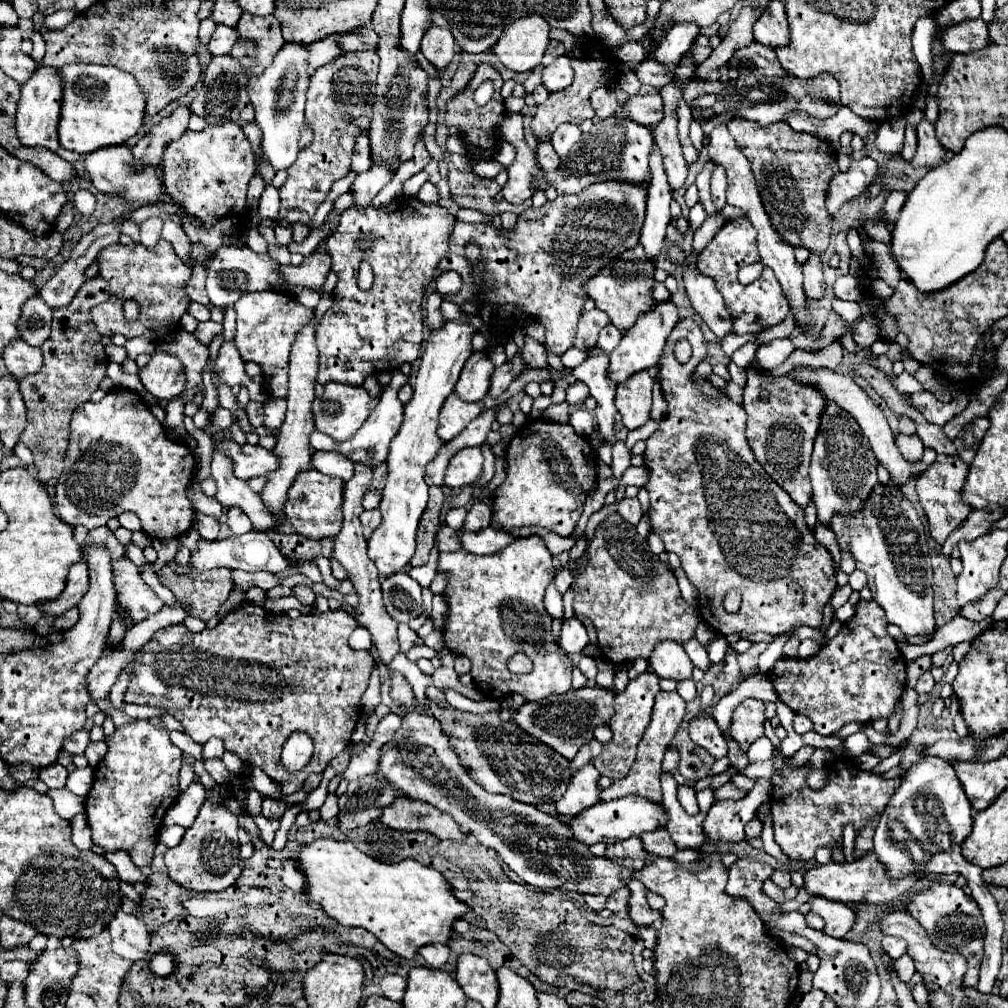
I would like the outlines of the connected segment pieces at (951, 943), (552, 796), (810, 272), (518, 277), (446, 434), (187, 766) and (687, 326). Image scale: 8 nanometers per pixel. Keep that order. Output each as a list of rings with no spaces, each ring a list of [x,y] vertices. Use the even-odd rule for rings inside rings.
[[[934,883],[932,887],[914,893],[906,905],[906,911],[924,927],[932,945],[936,945],[942,951],[960,953],[968,959],[968,971],[962,979],[962,985],[976,987],[978,971],[984,955],[984,921],[976,901],[956,885]]]
[[[430,701],[432,715],[440,721],[442,733],[450,737],[450,747],[468,769],[470,777],[482,785],[488,793],[508,795],[514,801],[542,805],[558,801],[572,777],[570,763],[540,739],[522,731],[514,721],[502,721],[498,711],[474,715],[454,709],[450,705],[440,707]]]
[[[810,255],[810,261],[806,263],[806,297],[808,299],[822,299],[826,291],[824,275],[822,275],[822,263],[818,255]]]
[[[604,181],[594,183],[576,195],[556,197],[540,209],[526,209],[518,217],[514,231],[496,231],[494,225],[486,223],[456,221],[450,235],[450,251],[440,261],[438,269],[458,271],[462,277],[462,289],[454,293],[460,297],[456,299],[460,303],[464,303],[462,299],[468,301],[472,295],[478,295],[482,301],[492,299],[496,307],[504,305],[508,311],[514,311],[514,305],[522,303],[536,321],[546,325],[546,347],[552,353],[562,355],[574,345],[576,323],[582,315],[584,301],[588,299],[586,293],[582,293],[582,281],[594,277],[594,273],[618,257],[618,253],[638,245],[646,215],[646,197],[648,181],[640,185]],[[470,243],[476,243],[482,249],[488,269],[486,285],[474,281],[470,267],[466,267],[466,257],[462,257],[462,249]]]
[[[450,393],[446,403],[440,409],[438,415],[438,437],[442,441],[450,441],[452,437],[456,437],[472,419],[476,419],[480,415],[480,405],[478,403],[466,403],[462,401],[456,393]]]
[[[182,755],[182,769],[180,769],[180,791],[186,791],[186,787],[194,781],[194,757]]]
[[[680,319],[670,333],[664,353],[658,361],[660,391],[670,403],[668,415],[658,429],[646,439],[644,467],[648,469],[648,483],[644,489],[650,495],[652,529],[664,541],[666,551],[680,557],[688,581],[698,589],[698,609],[702,619],[714,631],[728,635],[738,631],[782,635],[792,627],[822,625],[822,609],[836,589],[836,571],[832,555],[814,539],[804,523],[804,511],[790,501],[790,495],[772,481],[772,477],[758,465],[746,441],[746,411],[742,405],[730,401],[710,381],[692,379],[696,367],[706,357],[706,341],[694,319]],[[678,339],[688,339],[692,357],[686,365],[674,359],[674,345]],[[730,589],[742,593],[742,607],[736,615],[728,615],[722,607],[724,595]]]

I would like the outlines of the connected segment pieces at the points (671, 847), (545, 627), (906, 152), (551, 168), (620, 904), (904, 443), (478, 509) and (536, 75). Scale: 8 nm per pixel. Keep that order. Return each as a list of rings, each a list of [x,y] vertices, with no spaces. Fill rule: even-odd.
[[[660,829],[654,833],[644,833],[642,841],[650,853],[656,853],[660,857],[674,857],[674,853],[678,851],[666,829]]]
[[[536,535],[526,539],[516,539],[502,551],[494,555],[474,555],[464,549],[452,551],[452,553],[440,553],[438,557],[438,573],[448,575],[448,585],[444,589],[444,597],[448,603],[448,625],[444,629],[444,643],[446,647],[456,653],[464,655],[472,661],[472,679],[478,685],[478,689],[490,697],[490,699],[502,699],[512,693],[524,695],[528,701],[542,701],[550,695],[560,695],[572,689],[572,661],[566,653],[562,653],[562,647],[556,645],[552,637],[552,619],[544,609],[544,591],[554,579],[554,565],[552,555],[546,549],[544,541]],[[524,651],[534,661],[534,671],[528,675],[514,675],[508,671],[506,661],[518,653]]]
[[[908,123],[906,125],[906,141],[904,141],[904,149],[902,149],[900,157],[904,161],[910,161],[914,157],[914,153],[916,153],[916,127]]]
[[[540,139],[538,147],[536,147],[536,155],[538,155],[538,163],[542,167],[544,173],[554,173],[560,165],[560,157],[558,153],[552,149],[548,139]]]
[[[626,887],[622,889],[616,889],[616,893],[612,893],[612,897],[606,901],[606,909],[610,911],[626,911],[628,909],[628,897],[630,897],[630,891]]]
[[[896,435],[896,445],[908,461],[920,461],[924,453],[924,445],[918,435]]]
[[[474,503],[472,509],[468,511],[464,529],[466,529],[466,531],[480,531],[480,529],[488,527],[490,521],[492,521],[492,511],[490,511],[490,507],[486,507],[484,503]]]
[[[538,65],[538,67],[530,73],[530,77],[524,81],[524,95],[530,95],[530,93],[540,85],[540,69],[542,69],[542,65]]]

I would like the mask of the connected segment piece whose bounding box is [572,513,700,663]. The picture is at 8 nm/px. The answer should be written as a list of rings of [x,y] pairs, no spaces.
[[[612,513],[606,517],[604,523],[598,525],[594,541],[588,549],[588,565],[586,571],[578,577],[574,577],[574,611],[584,613],[592,619],[596,633],[598,633],[598,647],[602,655],[612,663],[630,663],[638,657],[648,659],[654,645],[664,639],[674,639],[676,643],[686,643],[694,637],[696,627],[700,623],[698,609],[694,605],[688,605],[678,589],[674,573],[656,557],[650,553],[648,543],[638,539],[636,529],[630,523],[624,523],[624,519],[618,513]]]

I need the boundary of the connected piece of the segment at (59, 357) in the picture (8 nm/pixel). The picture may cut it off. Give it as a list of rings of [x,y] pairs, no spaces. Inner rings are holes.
[[[96,275],[88,279],[76,293],[76,297],[66,305],[52,309],[54,323],[52,335],[40,347],[44,353],[44,365],[36,375],[28,375],[20,381],[20,391],[28,409],[28,425],[20,441],[34,455],[34,469],[38,471],[38,481],[42,485],[54,483],[62,473],[64,453],[68,449],[68,433],[72,413],[80,403],[90,401],[90,395],[98,389],[98,383],[106,377],[106,353],[100,345],[100,335],[90,321],[90,309],[110,297],[108,283]]]

